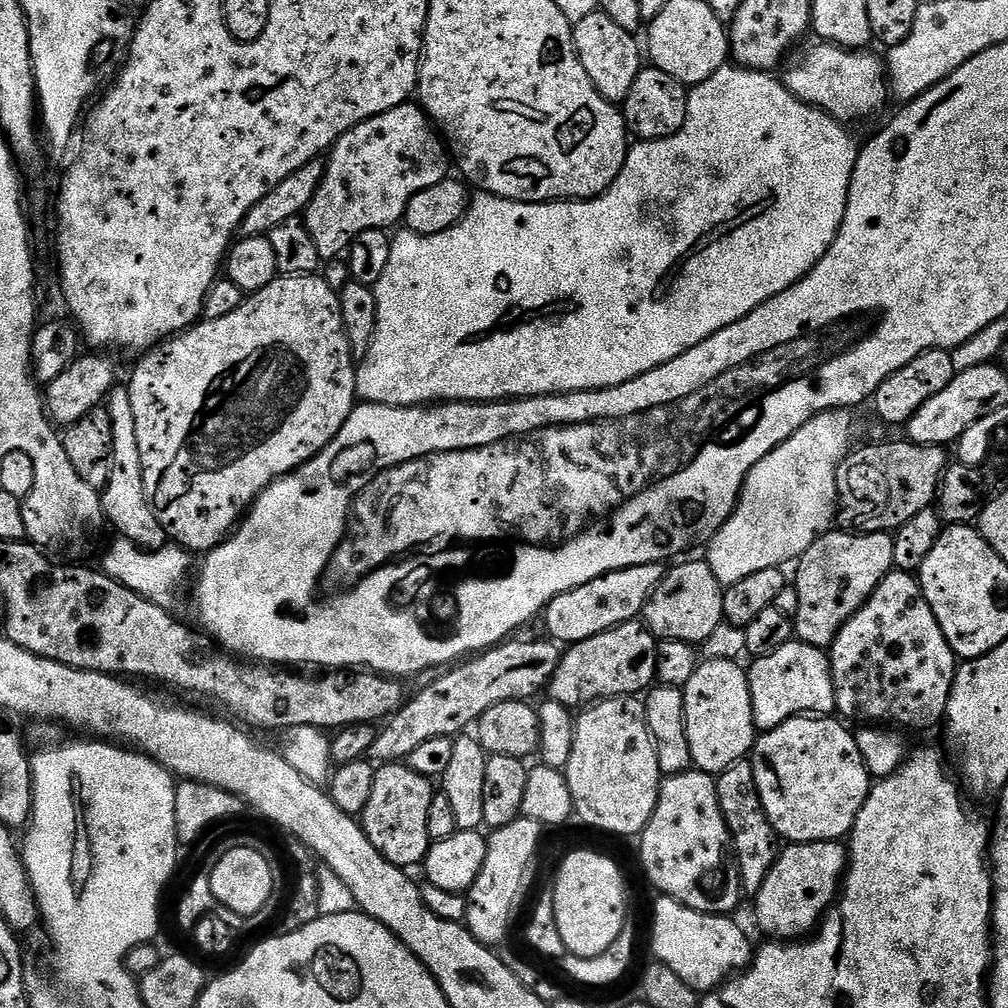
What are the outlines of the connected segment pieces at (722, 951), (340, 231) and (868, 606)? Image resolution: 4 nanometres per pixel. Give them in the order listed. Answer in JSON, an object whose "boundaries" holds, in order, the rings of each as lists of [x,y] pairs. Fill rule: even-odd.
{"boundaries":[[[[660,898],[652,916],[652,952],[656,955],[653,957],[670,966],[697,994],[707,994],[743,972],[752,962],[754,944],[732,919],[731,915],[710,916],[690,910],[690,906],[677,900]]],[[[419,103],[394,106],[394,110],[386,110],[386,114],[378,114],[350,129],[327,153],[324,177],[318,186],[318,194],[314,194],[307,212],[302,216],[304,225],[310,230],[310,238],[314,238],[314,246],[318,246],[321,261],[343,257],[351,246],[352,239],[366,230],[388,230],[391,229],[391,224],[399,225],[414,194],[449,179],[448,164],[450,168],[449,149]]],[[[899,570],[889,572],[880,587],[876,588],[871,598],[864,603],[862,610],[855,612],[846,622],[846,626],[842,626],[838,638],[831,646],[830,659],[836,690],[836,712],[845,721],[861,720],[860,724],[864,726],[898,726],[894,724],[901,724],[904,728],[932,728],[939,720],[941,723],[945,719],[950,690],[954,686],[954,678],[956,677],[958,658],[952,653],[950,642],[946,642],[946,634],[942,634],[942,626],[938,626],[938,618],[934,618],[934,610],[930,610],[926,598],[920,591],[920,581],[914,578],[913,573]]]]}

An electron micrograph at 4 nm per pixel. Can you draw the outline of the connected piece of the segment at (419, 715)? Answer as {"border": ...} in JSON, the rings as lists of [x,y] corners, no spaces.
{"border":[[[509,638],[477,655],[475,658],[465,659],[455,666],[449,667],[445,676],[432,680],[416,697],[409,699],[397,712],[387,717],[386,723],[377,731],[376,741],[371,750],[373,757],[377,756],[380,762],[404,762],[408,755],[422,746],[422,742],[430,742],[430,738],[442,738],[451,736],[453,738],[461,735],[465,730],[471,729],[479,721],[490,706],[498,706],[498,702],[510,702],[511,700],[531,701],[547,689],[552,680],[554,670],[558,670],[561,649],[551,639],[544,640],[516,640],[520,638]]]}

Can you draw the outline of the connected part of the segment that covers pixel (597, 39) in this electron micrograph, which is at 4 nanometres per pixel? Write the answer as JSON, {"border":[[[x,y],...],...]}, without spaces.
{"border":[[[599,10],[586,14],[586,18],[575,21],[572,30],[572,41],[576,47],[578,58],[590,74],[590,82],[599,92],[613,102],[623,102],[626,94],[630,94],[630,86],[634,86],[634,78],[638,78],[642,67],[642,44],[631,32],[622,30],[614,18],[610,18]]]}

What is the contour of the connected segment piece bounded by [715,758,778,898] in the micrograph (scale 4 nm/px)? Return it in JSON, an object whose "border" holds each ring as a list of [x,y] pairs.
{"border":[[[745,758],[734,762],[734,766],[719,773],[715,781],[718,790],[718,806],[722,806],[722,814],[726,818],[732,835],[732,847],[737,860],[740,861],[740,886],[743,895],[755,898],[758,890],[762,890],[762,882],[766,882],[766,874],[770,874],[776,861],[778,837],[762,806],[762,798],[758,794],[758,786],[754,780],[751,759]]]}

